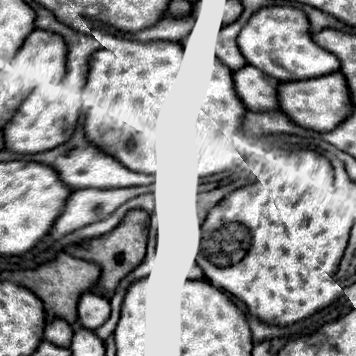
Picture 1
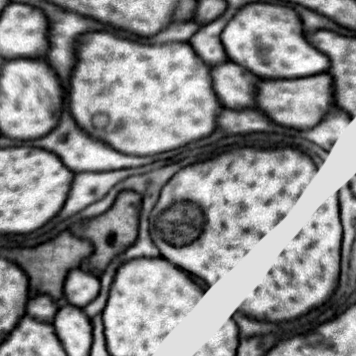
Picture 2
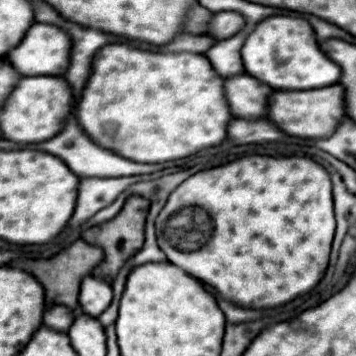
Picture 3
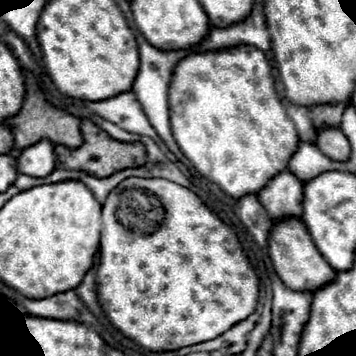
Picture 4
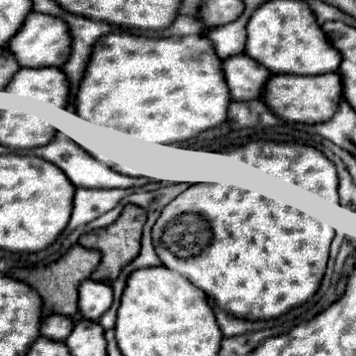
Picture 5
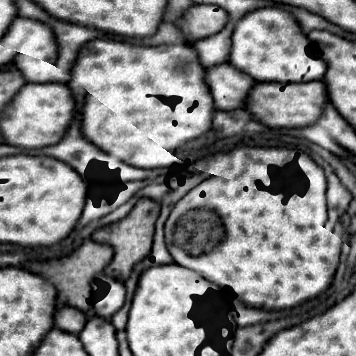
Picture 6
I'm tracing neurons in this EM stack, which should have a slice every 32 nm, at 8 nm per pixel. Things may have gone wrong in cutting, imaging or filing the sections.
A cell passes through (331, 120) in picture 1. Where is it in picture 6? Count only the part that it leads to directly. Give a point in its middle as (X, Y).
(278, 106)

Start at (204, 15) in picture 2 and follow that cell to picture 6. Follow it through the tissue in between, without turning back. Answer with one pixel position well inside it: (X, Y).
(202, 22)

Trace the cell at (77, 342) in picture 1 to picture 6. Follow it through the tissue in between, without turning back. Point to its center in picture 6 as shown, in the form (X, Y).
(99, 337)

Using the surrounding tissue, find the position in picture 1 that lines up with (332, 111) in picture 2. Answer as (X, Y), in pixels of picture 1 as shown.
(349, 112)

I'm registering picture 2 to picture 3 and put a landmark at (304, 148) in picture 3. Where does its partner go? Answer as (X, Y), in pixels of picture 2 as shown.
(290, 137)

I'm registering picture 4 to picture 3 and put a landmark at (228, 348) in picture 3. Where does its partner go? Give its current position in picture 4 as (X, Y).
(52, 303)

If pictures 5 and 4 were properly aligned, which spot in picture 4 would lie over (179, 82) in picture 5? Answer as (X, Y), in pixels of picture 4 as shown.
(247, 137)

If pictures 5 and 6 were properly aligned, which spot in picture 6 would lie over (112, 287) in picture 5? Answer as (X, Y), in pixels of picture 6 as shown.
(124, 287)

